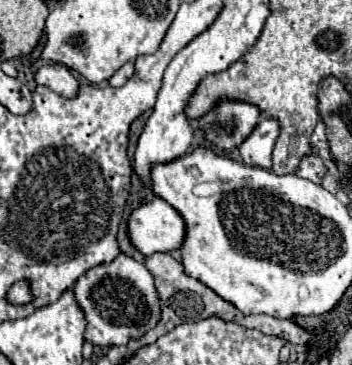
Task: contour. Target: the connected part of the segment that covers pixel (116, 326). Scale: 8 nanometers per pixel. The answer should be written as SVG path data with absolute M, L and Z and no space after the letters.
M124 253L112 263L102 263L80 275L72 293L86 319L84 341L94 347L128 345L132 339L140 339L146 331L154 329L162 317L162 299L154 287L154 275Z

